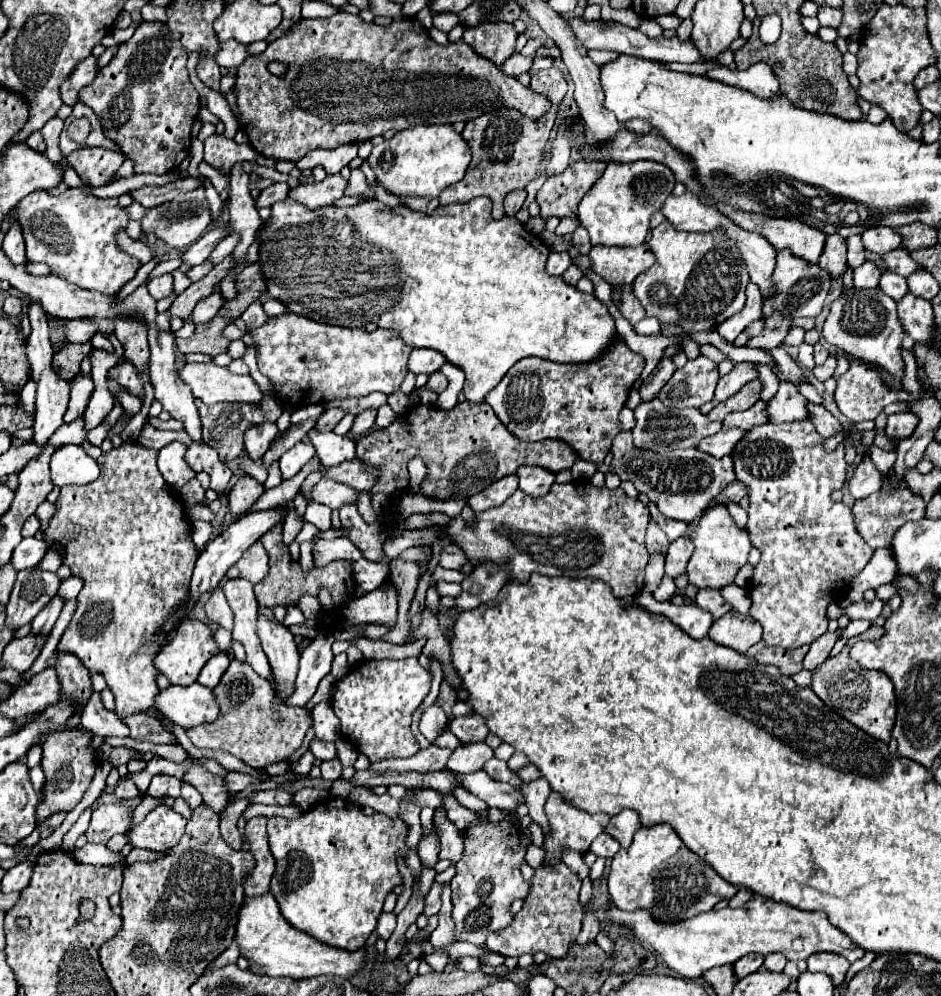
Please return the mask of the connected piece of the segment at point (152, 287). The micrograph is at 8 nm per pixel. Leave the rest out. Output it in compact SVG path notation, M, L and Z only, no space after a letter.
M162 274L158 278L152 278L148 282L148 292L154 300L162 300L162 298L168 298L172 292L174 292L174 280L172 280L172 274Z

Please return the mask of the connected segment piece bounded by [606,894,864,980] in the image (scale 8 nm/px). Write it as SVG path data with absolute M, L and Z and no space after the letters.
M754 894L742 908L724 908L702 912L694 918L680 922L660 922L646 908L624 912L614 904L606 906L606 916L610 924L630 928L634 936L648 946L668 968L678 972L684 978L698 980L704 972L716 966L732 964L746 954L772 954L782 952L788 960L806 960L814 952L836 952L842 954L848 962L862 958L864 950L858 948L842 930L830 924L822 912L804 912L784 902L774 902Z

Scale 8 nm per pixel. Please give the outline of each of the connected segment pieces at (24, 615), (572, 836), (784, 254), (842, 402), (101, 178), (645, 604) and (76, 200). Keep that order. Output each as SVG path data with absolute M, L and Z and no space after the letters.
M22 570L18 572L10 602L6 604L6 626L18 630L30 624L36 614L56 596L60 578L54 572Z
M550 792L548 800L546 800L546 816L548 816L548 824L550 824L550 832L544 836L544 866L556 866L562 858L562 852L572 850L578 854L586 854L590 850L592 840L602 834L610 822L610 816L600 812L600 814L588 814L580 808L576 808L572 802L564 800L564 796L560 796L558 792Z
M788 250L778 252L772 282L776 286L776 294L762 300L762 318L772 316L774 312L780 312L784 318L792 318L792 320L794 318L816 318L822 312L824 298L830 290L830 278L826 278L822 270L818 270L818 264L802 262L794 258Z
M852 360L850 362L850 368L846 374L840 376L838 380L838 386L836 386L836 392L834 392L834 400L840 408L840 412L850 420L850 422L862 422L862 420L874 420L884 406L892 404L892 402L910 402L910 400L916 400L914 396L910 396L906 390L898 390L898 388L890 388L888 386L882 386L880 382L880 376L878 372L874 370L874 366L866 364L866 362L858 362L858 360Z
M84 146L74 150L66 160L72 164L72 168L78 172L82 180L86 180L94 188L100 188L116 180L114 176L122 162L126 160L126 156L104 148Z
M644 590L638 592L634 596L634 602L650 612L656 612L656 614L664 614L670 622L674 622L678 628L682 628L688 636L696 638L696 640L702 640L708 636L708 630L714 622L712 614L698 608L696 604L682 604L682 606L676 606L672 602L656 602L654 596L646 596Z
M68 188L60 196L34 190L28 198L18 202L12 216L12 222L22 226L26 258L30 262L44 262L50 266L52 274L70 284L102 294L116 294L140 268L140 262L122 252L114 240L114 232L126 228L128 220L126 212L118 206L118 198L102 200L84 194L80 188Z

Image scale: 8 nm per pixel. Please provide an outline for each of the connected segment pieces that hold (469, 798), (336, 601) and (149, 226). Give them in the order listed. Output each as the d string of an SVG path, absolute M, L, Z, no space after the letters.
M462 787L455 788L452 792L458 802L474 812L488 809L488 805Z
M276 524L272 530L268 530L266 534L262 534L260 542L264 544L266 552L268 552L268 556L270 556L270 572L268 572L266 580L262 580L260 584L254 586L258 604L260 604L260 606L266 606L266 608L274 608L274 606L290 608L290 606L296 606L298 600L300 600L304 594L318 596L318 590L320 590L320 588L326 588L326 590L332 594L332 612L326 614L326 618L330 620L326 630L336 630L338 624L340 624L340 618L342 618L342 616L340 616L340 614L342 614L342 608L344 608L352 598L356 598L356 590L358 590L358 584L354 582L352 562L350 562L350 560L332 560L332 562L326 564L324 568L312 566L310 570L304 572L300 560L294 560L294 558L290 556L288 546L282 542L282 524Z
M194 190L186 196L174 198L174 202L164 202L162 206L148 208L140 224L142 224L142 234L154 234L158 240L162 240L170 248L182 250L190 246L192 242L196 242L202 236L202 232L210 224L210 208L208 208L204 190Z

